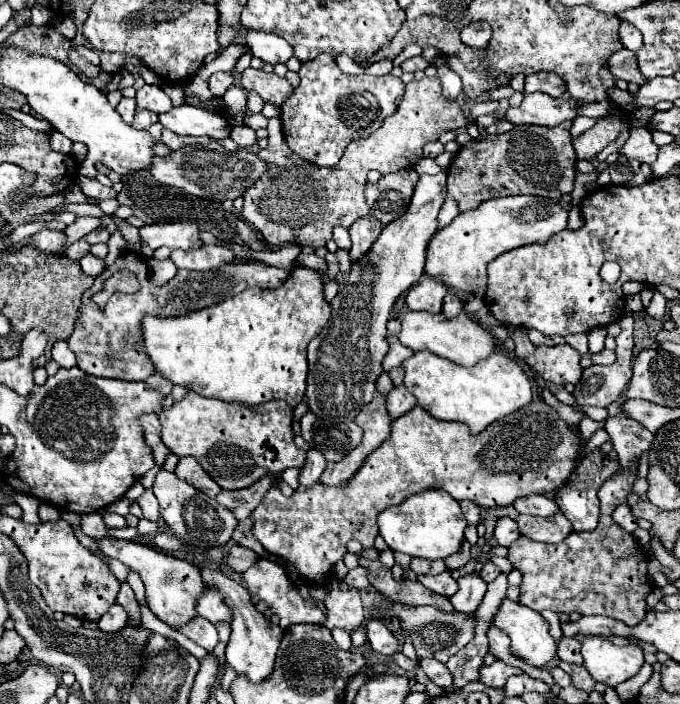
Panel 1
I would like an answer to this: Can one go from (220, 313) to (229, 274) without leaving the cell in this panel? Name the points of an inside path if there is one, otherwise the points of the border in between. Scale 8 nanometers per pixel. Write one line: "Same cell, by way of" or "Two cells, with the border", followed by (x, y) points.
Two cells, with the border (181, 316), (219, 304), (219, 302), (223, 302), (227, 298), (240, 294), (243, 290), (247, 290), (247, 288), (258, 286), (259, 288), (267, 289)

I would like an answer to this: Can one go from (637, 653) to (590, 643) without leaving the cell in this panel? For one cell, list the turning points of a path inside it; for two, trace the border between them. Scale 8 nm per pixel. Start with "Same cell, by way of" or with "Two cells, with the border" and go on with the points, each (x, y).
Same cell, by way of (605, 654)

